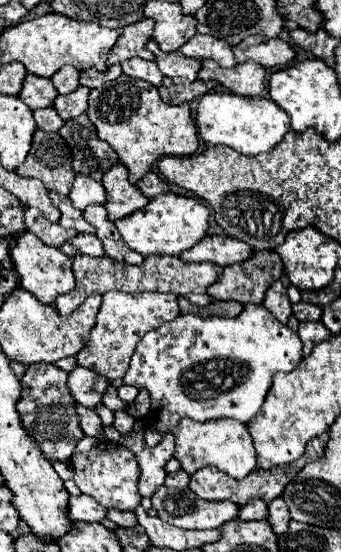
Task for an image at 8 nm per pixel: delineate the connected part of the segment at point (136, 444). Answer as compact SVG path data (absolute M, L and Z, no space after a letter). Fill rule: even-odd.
M138 422L134 426L134 436L122 436L120 444L130 448L142 468L142 476L140 476L140 492L144 498L150 498L166 480L168 472L166 472L166 462L172 458L174 454L174 434L166 432L166 436L162 436L162 442L156 444L154 448L148 448L144 444L144 436L136 434L136 430L144 430Z

